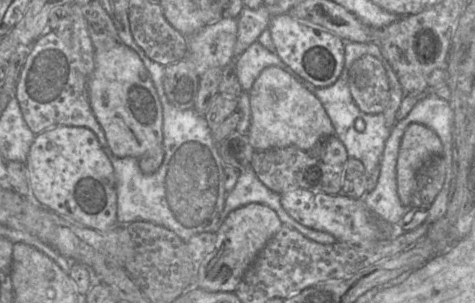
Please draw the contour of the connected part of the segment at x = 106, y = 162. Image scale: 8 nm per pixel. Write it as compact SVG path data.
M58 125L37 134L24 164L33 198L40 205L97 231L117 225L113 166L91 129Z

